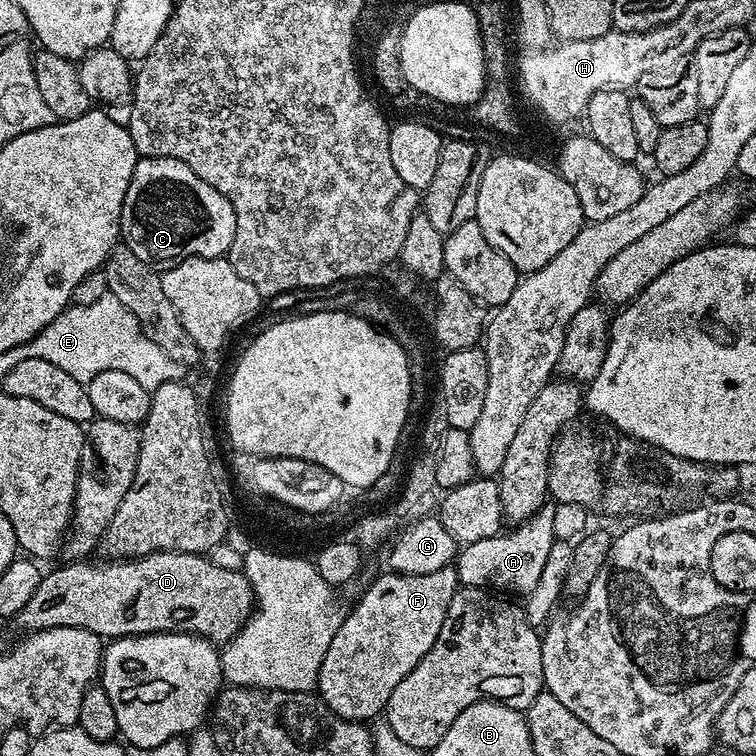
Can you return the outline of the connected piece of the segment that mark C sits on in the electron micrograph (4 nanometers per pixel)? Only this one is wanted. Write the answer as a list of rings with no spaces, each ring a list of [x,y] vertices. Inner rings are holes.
[[[169,156],[137,159],[122,202],[120,240],[142,262],[171,266],[191,256],[224,256],[230,242],[234,242],[235,229],[234,206],[210,182],[202,182],[186,162]]]

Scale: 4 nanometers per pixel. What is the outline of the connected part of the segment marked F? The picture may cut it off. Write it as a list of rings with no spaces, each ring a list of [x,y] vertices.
[[[452,566],[434,570],[434,574],[401,576],[398,572],[389,571],[387,575],[378,577],[353,606],[352,613],[341,624],[339,621],[335,625],[326,654],[318,660],[318,695],[324,705],[343,720],[369,722],[383,713],[390,694],[394,694],[394,686],[398,686],[398,682],[402,682],[402,678],[406,678],[406,674],[410,674],[410,670],[422,662],[430,646],[434,646],[434,638],[438,638],[442,622],[446,622],[446,610],[450,610],[450,602],[457,588],[461,587],[458,574]]]

